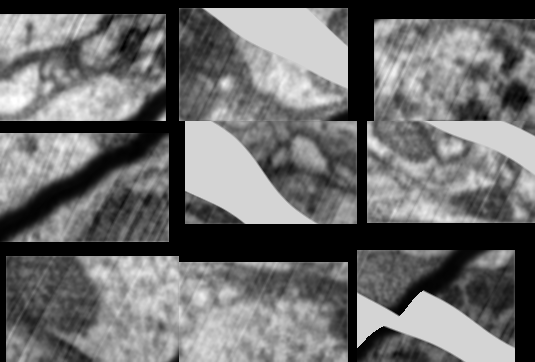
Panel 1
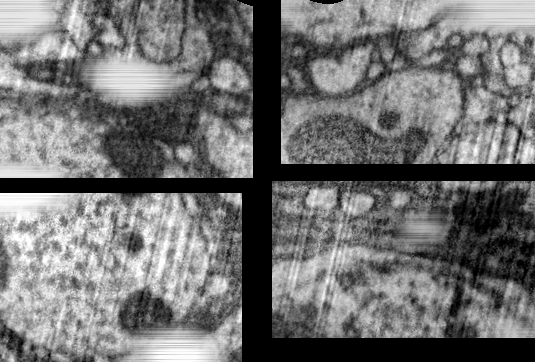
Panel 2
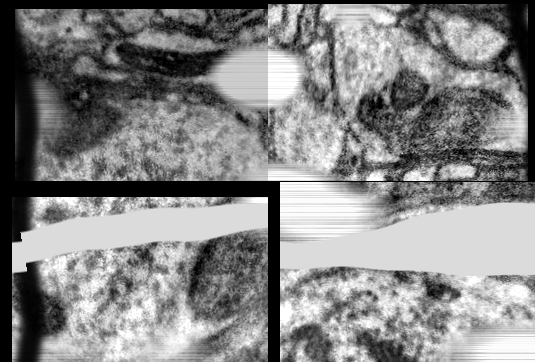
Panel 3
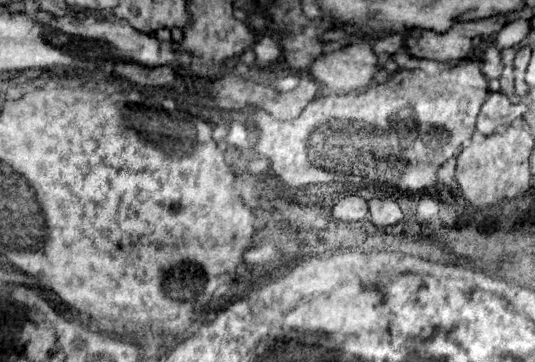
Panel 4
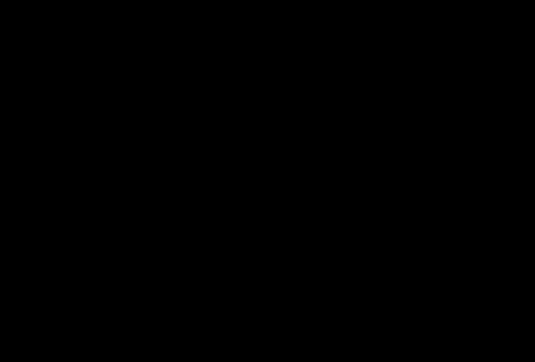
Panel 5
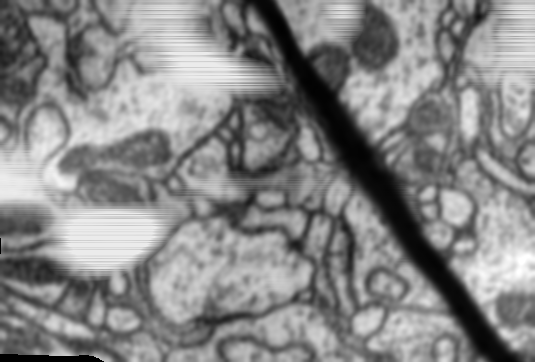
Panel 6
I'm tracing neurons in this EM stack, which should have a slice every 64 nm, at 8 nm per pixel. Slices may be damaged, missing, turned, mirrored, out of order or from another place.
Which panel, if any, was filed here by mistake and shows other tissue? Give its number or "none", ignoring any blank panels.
6

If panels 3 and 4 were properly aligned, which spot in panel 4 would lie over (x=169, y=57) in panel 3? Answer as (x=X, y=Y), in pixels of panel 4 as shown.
(x=97, y=45)

